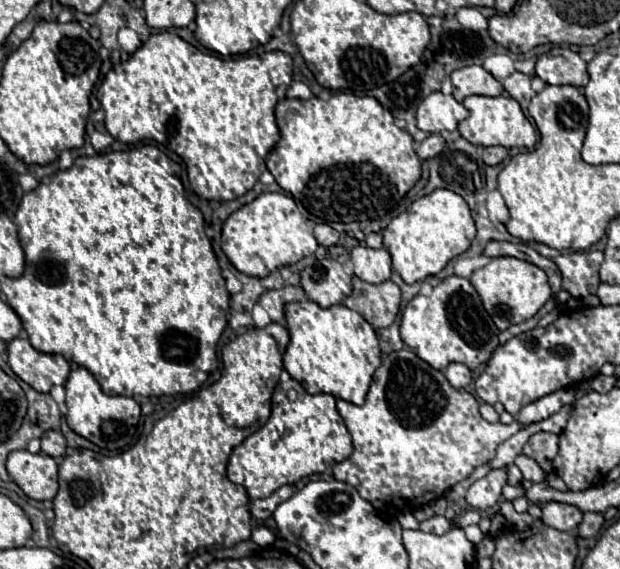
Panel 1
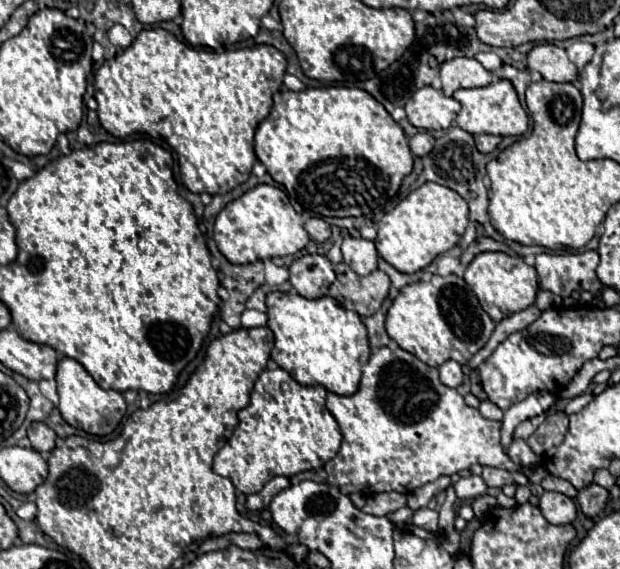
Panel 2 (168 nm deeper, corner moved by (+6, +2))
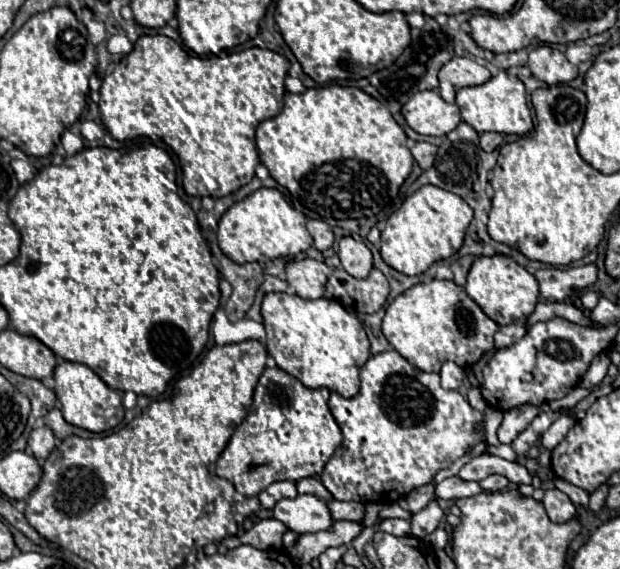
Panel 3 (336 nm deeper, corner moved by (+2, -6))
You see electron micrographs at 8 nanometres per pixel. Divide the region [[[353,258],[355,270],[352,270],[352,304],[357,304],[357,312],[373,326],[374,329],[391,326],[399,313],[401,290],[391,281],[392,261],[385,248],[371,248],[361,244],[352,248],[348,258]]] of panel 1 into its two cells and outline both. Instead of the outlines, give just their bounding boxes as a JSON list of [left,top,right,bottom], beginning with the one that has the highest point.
[[348,244,392,284],[352,274,401,329]]

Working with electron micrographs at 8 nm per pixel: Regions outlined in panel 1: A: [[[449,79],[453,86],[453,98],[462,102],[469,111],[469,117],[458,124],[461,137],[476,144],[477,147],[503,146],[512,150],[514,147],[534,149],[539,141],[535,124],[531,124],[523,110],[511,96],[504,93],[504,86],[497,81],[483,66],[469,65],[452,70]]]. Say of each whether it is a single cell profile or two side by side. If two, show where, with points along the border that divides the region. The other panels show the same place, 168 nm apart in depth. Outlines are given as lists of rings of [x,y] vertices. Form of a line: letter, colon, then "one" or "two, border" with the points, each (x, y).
A: two, border (504, 94), (467, 95), (462, 100), (462, 103)

